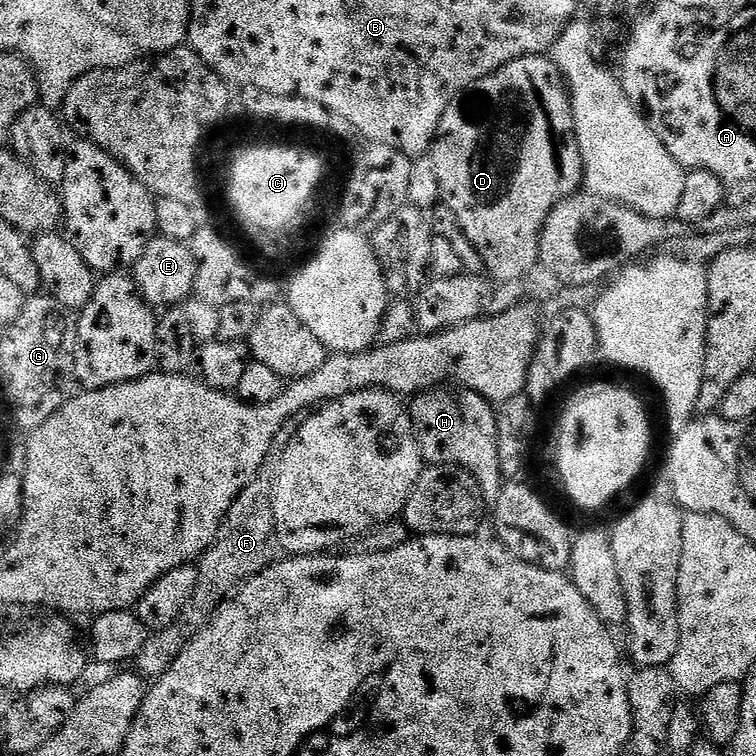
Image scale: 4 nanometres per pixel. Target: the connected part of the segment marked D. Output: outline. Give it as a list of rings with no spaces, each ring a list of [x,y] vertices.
[[[551,55],[523,56],[506,66],[502,66],[494,74],[482,78],[473,88],[468,88],[450,106],[446,106],[446,114],[442,114],[442,122],[436,131],[436,139],[433,140],[430,149],[430,157],[434,162],[434,170],[437,171],[438,186],[440,187],[440,200],[457,216],[457,222],[464,231],[466,238],[473,243],[474,249],[482,256],[485,262],[487,275],[493,281],[520,280],[532,267],[540,264],[539,244],[543,226],[550,212],[564,199],[581,191],[584,183],[584,167],[582,166],[582,154],[576,141],[574,128],[574,114],[572,113],[572,99],[568,97],[568,85],[560,68]]]

